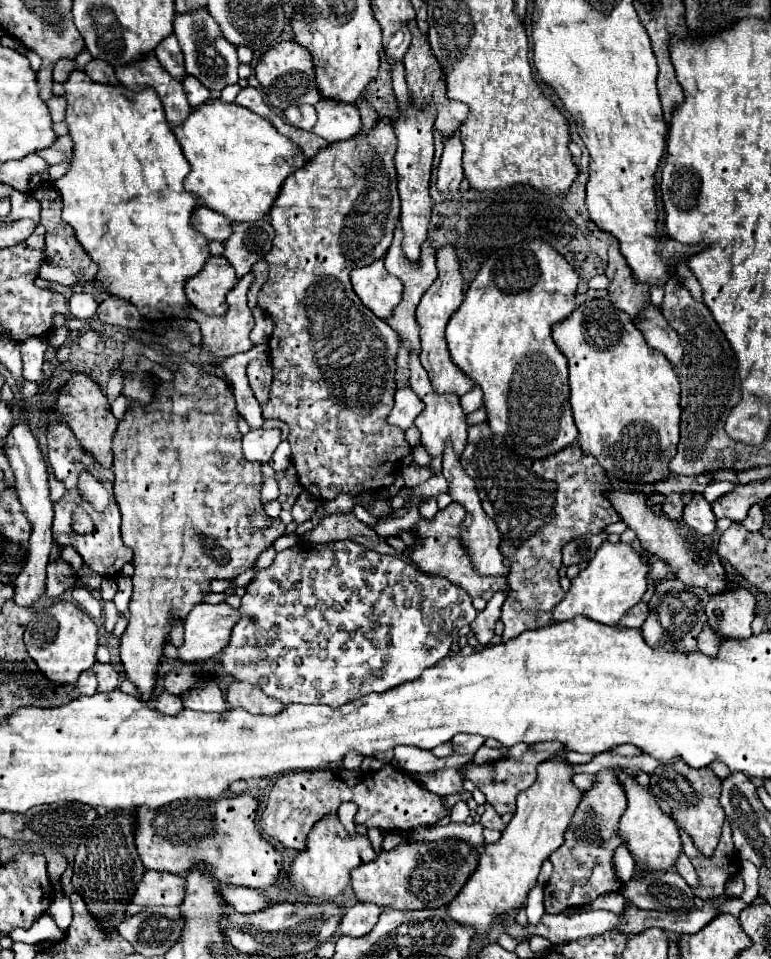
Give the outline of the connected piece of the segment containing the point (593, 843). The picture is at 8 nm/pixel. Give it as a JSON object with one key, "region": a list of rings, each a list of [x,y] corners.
{"region":[[[615,769],[601,771],[595,787],[583,793],[581,805],[573,815],[573,825],[565,835],[565,843],[549,857],[553,863],[553,875],[545,885],[547,913],[563,913],[569,907],[579,907],[605,893],[617,893],[623,887],[613,871],[613,853],[623,843],[619,837],[619,819],[627,801],[613,773]]]}

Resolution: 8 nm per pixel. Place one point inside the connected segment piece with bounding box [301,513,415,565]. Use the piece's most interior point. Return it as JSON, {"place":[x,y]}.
{"place":[337,527]}

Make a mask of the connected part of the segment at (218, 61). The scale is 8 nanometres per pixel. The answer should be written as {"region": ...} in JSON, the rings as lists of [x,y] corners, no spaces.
{"region":[[[201,9],[201,13],[193,13],[193,17],[181,17],[177,15],[175,21],[175,35],[181,43],[181,49],[185,53],[185,69],[189,75],[197,77],[207,89],[221,91],[227,85],[233,85],[239,81],[237,67],[237,51],[229,41],[221,37],[221,31],[217,29],[217,23],[213,23],[213,17],[207,13],[207,9]]]}

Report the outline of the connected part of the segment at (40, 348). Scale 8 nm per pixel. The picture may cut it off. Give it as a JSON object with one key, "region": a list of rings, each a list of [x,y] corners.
{"region":[[[27,339],[21,343],[21,359],[23,359],[23,377],[39,385],[39,395],[45,393],[49,387],[49,379],[43,373],[43,353],[47,349],[45,339]]]}

